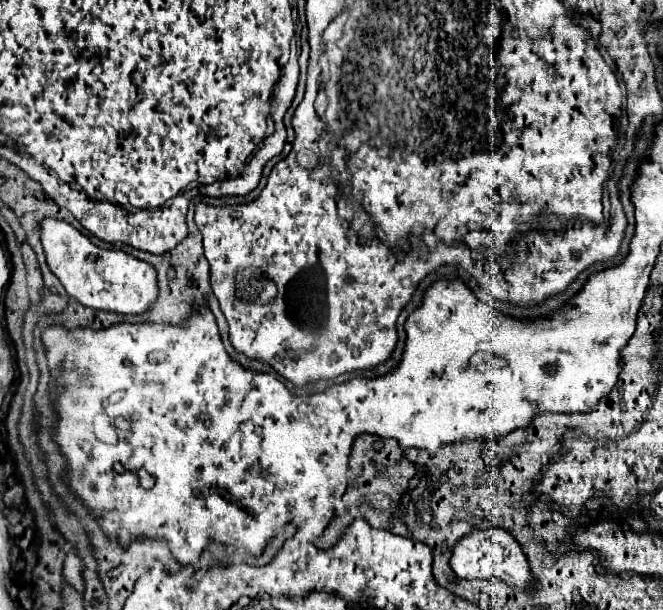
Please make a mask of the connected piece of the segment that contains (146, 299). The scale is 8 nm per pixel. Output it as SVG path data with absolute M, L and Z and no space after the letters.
M44 220L42 246L50 270L58 276L66 292L80 304L116 314L144 314L158 300L156 268L122 250L102 250L88 236L62 220Z

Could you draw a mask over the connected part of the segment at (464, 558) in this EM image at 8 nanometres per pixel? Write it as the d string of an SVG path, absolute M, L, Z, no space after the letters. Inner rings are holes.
M496 526L464 536L454 546L450 566L452 566L452 570L456 572L458 578L466 578L466 580L498 578L498 580L506 582L510 588L516 588L516 590L532 590L534 582L536 582L536 578L530 570L528 558L524 554L524 550L520 548L520 544L516 542L516 538L512 534L508 534L506 530L496 528Z

